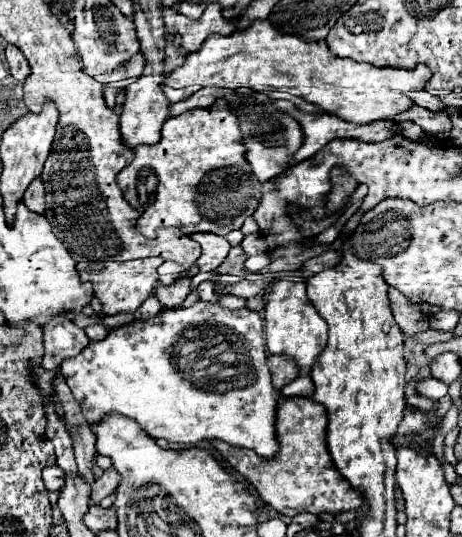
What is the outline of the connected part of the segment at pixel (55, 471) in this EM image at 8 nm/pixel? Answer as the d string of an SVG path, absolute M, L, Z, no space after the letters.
M58 465L46 467L46 471L42 471L42 479L48 491L60 491L64 487L64 471Z

